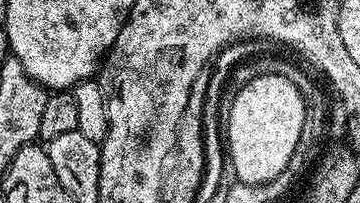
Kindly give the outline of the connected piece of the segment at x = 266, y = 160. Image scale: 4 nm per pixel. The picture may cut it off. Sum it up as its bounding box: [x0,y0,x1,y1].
[227,74,304,184]

